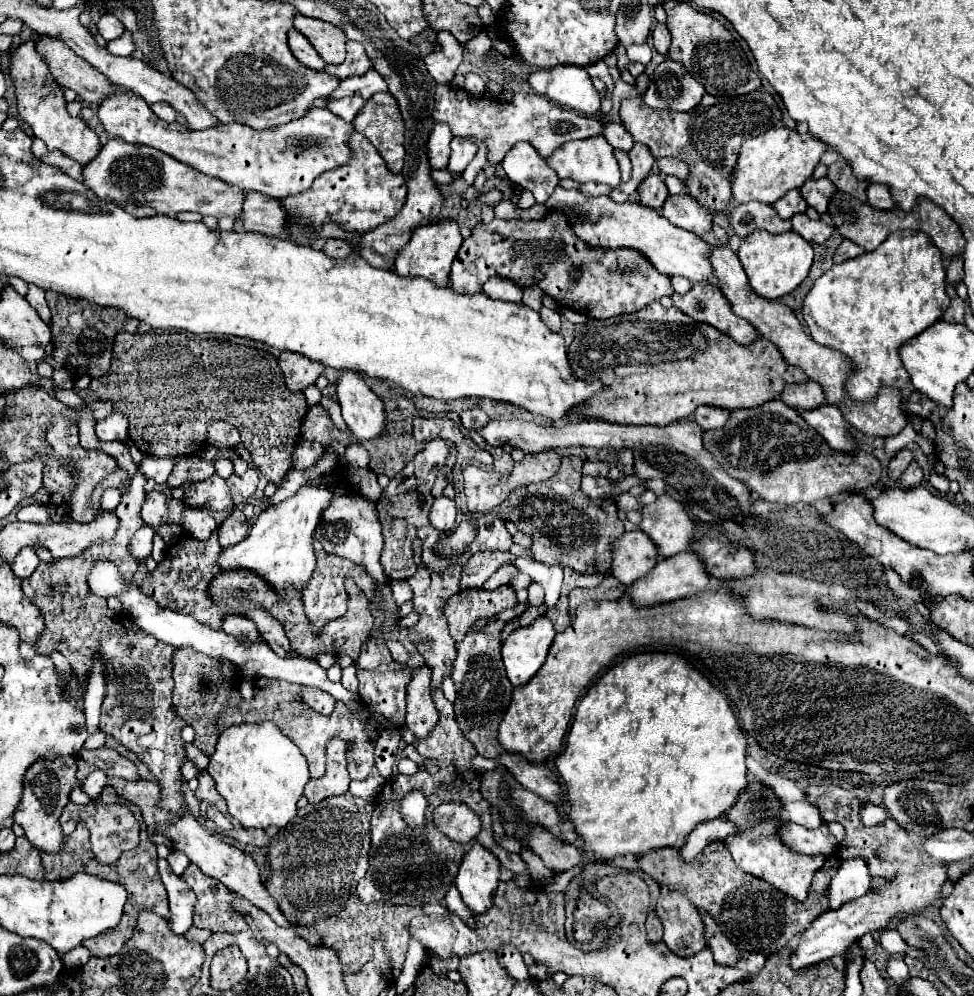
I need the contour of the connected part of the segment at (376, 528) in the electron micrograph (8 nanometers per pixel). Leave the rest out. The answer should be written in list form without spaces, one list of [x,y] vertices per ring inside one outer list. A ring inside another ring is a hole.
[[[334,497],[324,509],[320,517],[320,525],[316,527],[314,539],[322,543],[326,553],[350,559],[362,567],[376,579],[376,583],[384,583],[384,571],[380,565],[382,553],[382,525],[376,513],[376,503],[364,497]]]

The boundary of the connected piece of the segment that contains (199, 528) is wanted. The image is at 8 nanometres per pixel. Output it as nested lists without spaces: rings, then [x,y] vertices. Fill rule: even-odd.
[[[184,507],[184,531],[188,531],[192,537],[206,541],[212,531],[216,529],[216,523],[212,519],[212,515],[206,509],[192,509],[192,507]]]

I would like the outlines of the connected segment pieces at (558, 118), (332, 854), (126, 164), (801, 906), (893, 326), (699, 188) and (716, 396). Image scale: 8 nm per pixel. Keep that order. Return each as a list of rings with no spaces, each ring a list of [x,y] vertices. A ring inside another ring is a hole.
[[[454,85],[436,87],[432,119],[436,123],[448,123],[454,137],[484,143],[488,149],[488,161],[492,165],[498,165],[504,159],[506,151],[518,141],[532,143],[532,147],[546,159],[566,141],[586,139],[602,133],[602,123],[594,117],[584,117],[574,111],[562,109],[554,101],[548,101],[548,97],[540,97],[536,93],[516,93],[512,101],[504,103],[488,99],[484,95],[472,97],[470,93],[466,93],[466,89]]]
[[[352,793],[340,797],[328,797],[316,805],[306,805],[298,809],[296,817],[282,827],[270,841],[268,847],[268,865],[272,875],[266,881],[266,889],[276,897],[282,913],[294,925],[312,925],[318,929],[324,945],[336,951],[344,973],[358,973],[372,959],[372,945],[380,937],[386,941],[386,949],[392,959],[394,977],[402,973],[406,951],[408,951],[408,921],[418,915],[424,915],[420,907],[408,905],[388,905],[388,903],[368,903],[364,905],[356,895],[356,885],[368,869],[368,851],[370,851],[370,821],[374,811],[371,800],[358,799]]]
[[[110,139],[106,145],[102,145],[100,153],[82,167],[82,183],[92,189],[102,201],[112,201],[120,207],[130,205],[134,201],[136,205],[154,207],[162,215],[178,215],[182,211],[198,211],[202,215],[214,215],[214,217],[240,217],[244,193],[220,179],[212,179],[190,165],[184,165],[176,161],[174,157],[168,157],[160,153],[158,149],[144,147],[144,145],[132,145],[124,139]]]
[[[722,841],[710,843],[692,863],[682,863],[674,847],[649,851],[638,860],[639,867],[658,883],[668,885],[670,889],[682,891],[700,911],[710,913],[720,925],[722,933],[746,953],[776,953],[788,945],[788,941],[800,931],[808,929],[808,925],[824,911],[830,909],[828,899],[824,899],[824,889],[828,889],[828,881],[832,879],[832,869],[840,863],[838,855],[832,855],[824,865],[824,875],[814,877],[808,899],[792,901],[786,893],[772,889],[760,877],[752,877],[736,867],[726,845]]]
[[[904,229],[890,233],[878,249],[834,265],[814,283],[802,305],[804,321],[816,343],[836,349],[856,363],[856,371],[850,375],[846,387],[852,401],[870,401],[882,387],[904,387],[910,381],[898,357],[898,347],[942,319],[950,305],[944,279],[946,271],[942,253],[932,239],[924,231]]]
[[[752,91],[738,97],[704,95],[700,105],[688,113],[672,113],[672,109],[650,109],[642,95],[624,99],[620,105],[620,119],[626,131],[636,143],[648,145],[654,157],[676,157],[690,167],[690,175],[684,179],[686,191],[712,215],[722,213],[724,205],[732,197],[732,173],[740,145],[744,139],[752,139],[768,127],[782,125],[782,113],[774,97],[764,91]]]
[[[652,303],[652,305],[648,305],[648,307],[644,307],[644,309],[636,311],[636,313],[618,315],[618,317],[604,319],[604,321],[588,319],[588,323],[582,325],[582,327],[578,327],[578,331],[574,333],[574,341],[568,347],[568,359],[570,359],[570,367],[572,367],[576,379],[588,381],[588,383],[590,381],[602,381],[602,385],[604,385],[604,389],[596,397],[592,397],[592,401],[588,401],[588,405],[580,405],[580,409],[576,409],[576,413],[572,413],[572,417],[576,417],[576,419],[596,419],[596,421],[618,423],[618,425],[656,425],[656,427],[664,427],[664,425],[670,425],[670,423],[676,423],[676,421],[686,419],[700,405],[714,405],[714,407],[722,407],[722,409],[728,409],[728,411],[734,411],[734,409],[752,409],[752,407],[764,405],[766,401],[778,399],[780,393],[784,391],[784,387],[788,383],[804,383],[804,381],[808,381],[808,375],[804,371],[800,371],[794,365],[790,369],[790,365],[784,361],[784,357],[780,355],[780,351],[776,349],[776,345],[770,343],[768,339],[762,339],[760,337],[760,339],[756,339],[750,345],[740,345],[740,343],[732,341],[732,337],[720,333],[718,329],[714,329],[714,327],[710,327],[706,323],[694,321],[692,317],[684,315],[680,309],[676,309],[676,307],[664,309],[660,303]]]

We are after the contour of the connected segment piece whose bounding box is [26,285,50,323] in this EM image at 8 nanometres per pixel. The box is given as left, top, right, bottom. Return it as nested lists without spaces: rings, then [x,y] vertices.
[[[28,285],[26,301],[36,309],[36,313],[38,313],[46,323],[50,323],[50,309],[48,309],[48,303],[46,303],[46,297],[44,297],[44,289],[40,289],[40,287],[36,287],[36,285]]]

